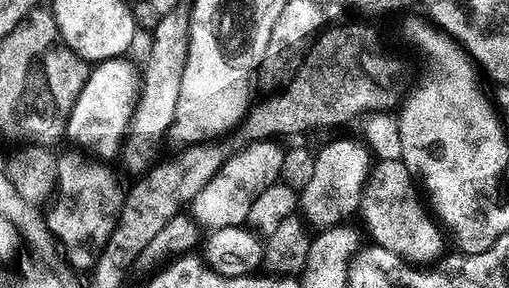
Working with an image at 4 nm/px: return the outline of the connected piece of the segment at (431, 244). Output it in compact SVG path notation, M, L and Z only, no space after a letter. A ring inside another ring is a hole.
M400 157L385 158L370 169L369 178L361 192L359 214L365 217L365 226L373 237L370 239L376 245L400 254L410 263L436 263L433 261L445 250L445 242L441 239L442 227L435 221L430 207L419 193L418 183Z

